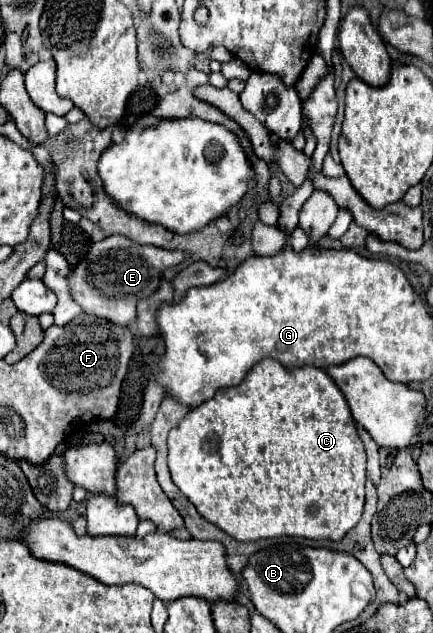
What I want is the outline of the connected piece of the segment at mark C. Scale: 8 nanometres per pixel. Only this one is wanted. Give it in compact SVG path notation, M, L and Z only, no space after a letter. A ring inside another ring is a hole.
M264 358L254 368L248 370L244 380L232 388L220 388L214 398L208 402L192 408L182 422L170 432L168 436L168 468L172 474L174 484L180 492L196 506L196 510L214 526L230 534L240 542L254 542L262 538L276 538L276 536L302 536L314 540L340 540L344 534L354 528L362 516L364 508L364 480L366 480L366 452L356 432L354 418L350 414L348 402L336 382L316 366L302 366L302 368L286 368L272 358Z

